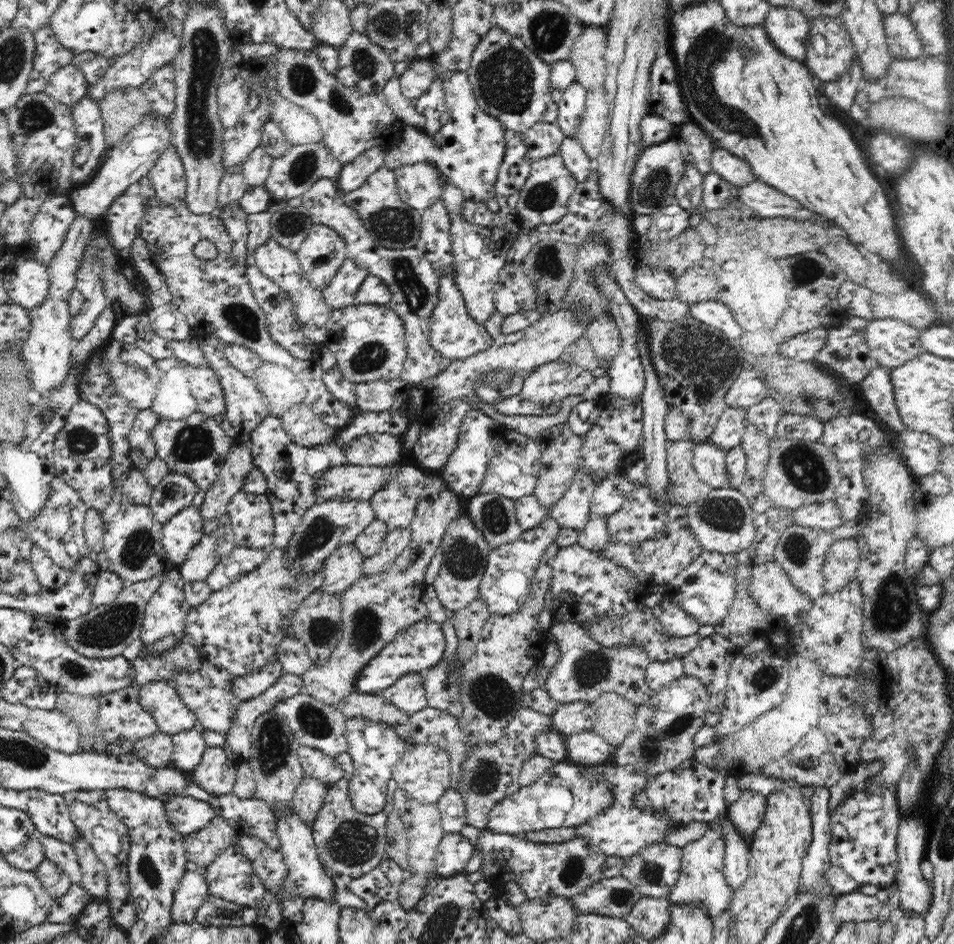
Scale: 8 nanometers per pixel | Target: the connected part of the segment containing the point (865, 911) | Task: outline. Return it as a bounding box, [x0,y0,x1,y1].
[832,890,884,928]

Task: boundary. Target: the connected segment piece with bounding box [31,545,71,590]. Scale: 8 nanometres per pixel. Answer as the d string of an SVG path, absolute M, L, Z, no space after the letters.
M34 545L31 554L31 565L40 585L47 590L48 586L55 590L68 583L68 576L70 576L71 572L60 567L60 565L56 565L52 557L48 556L48 552L38 545Z

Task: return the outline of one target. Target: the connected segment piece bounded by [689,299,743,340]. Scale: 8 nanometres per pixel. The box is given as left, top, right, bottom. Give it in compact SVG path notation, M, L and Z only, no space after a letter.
M717 299L690 305L689 315L703 324L714 326L729 340L739 340L742 336L743 332L732 312Z

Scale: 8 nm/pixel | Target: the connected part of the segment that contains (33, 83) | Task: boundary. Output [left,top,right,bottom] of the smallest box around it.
[26,24,75,94]

